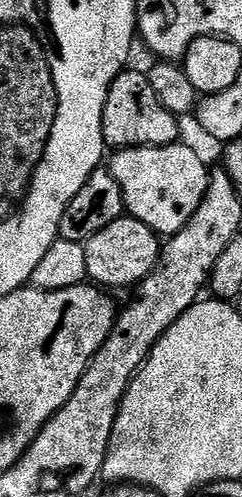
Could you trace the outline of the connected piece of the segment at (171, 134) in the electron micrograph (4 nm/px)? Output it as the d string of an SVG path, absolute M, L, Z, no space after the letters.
M126 68L113 81L107 92L107 100L103 108L103 140L106 147L114 151L125 150L128 146L172 146L178 141L181 126L178 115L167 112L163 104L159 104L159 96L155 96L149 83L148 73L141 74L134 68Z

